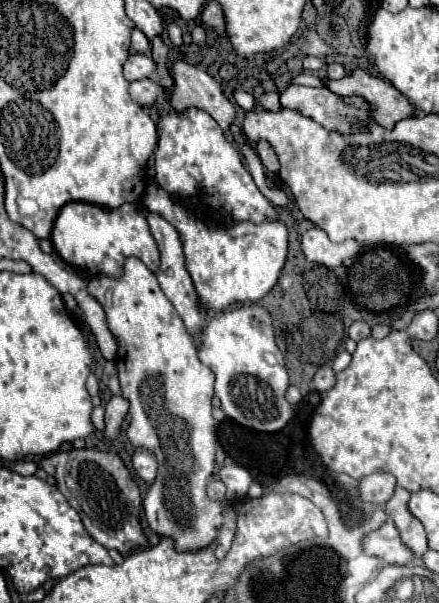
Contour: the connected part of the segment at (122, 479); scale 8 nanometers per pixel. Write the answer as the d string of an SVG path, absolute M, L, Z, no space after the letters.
M69 450L69 452L53 452L43 456L37 462L47 474L57 478L57 486L67 502L81 512L83 516L91 518L93 522L101 524L85 524L87 532L105 548L119 550L121 554L131 552L133 548L145 544L145 536L139 524L141 516L141 494L137 482L129 476L129 470L121 462L119 456L99 450Z

